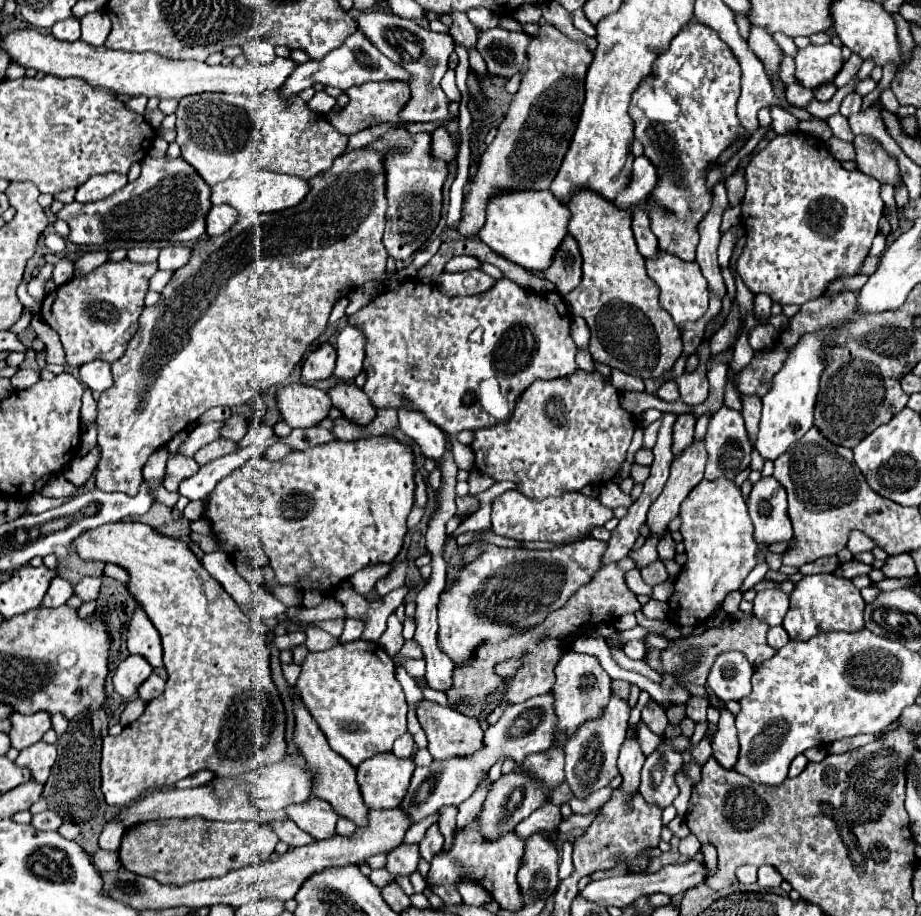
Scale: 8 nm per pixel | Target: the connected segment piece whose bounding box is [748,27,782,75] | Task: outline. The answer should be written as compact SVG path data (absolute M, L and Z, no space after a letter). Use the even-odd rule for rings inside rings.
M752 27L748 43L750 43L752 51L762 59L768 75L776 75L778 65L782 61L782 49L774 43L772 35L762 27Z

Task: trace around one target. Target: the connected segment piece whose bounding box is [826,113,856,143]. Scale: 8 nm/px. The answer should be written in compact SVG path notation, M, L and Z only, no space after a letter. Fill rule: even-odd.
M836 113L836 115L828 117L826 121L828 121L828 125L832 127L834 137L838 137L838 139L842 139L842 141L848 141L848 143L852 143L852 141L854 141L854 137L856 137L856 135L852 133L852 129L850 129L850 125L848 125L846 117L842 117L840 113Z

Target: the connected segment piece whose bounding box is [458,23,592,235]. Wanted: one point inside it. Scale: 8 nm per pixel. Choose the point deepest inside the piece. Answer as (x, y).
(528, 151)

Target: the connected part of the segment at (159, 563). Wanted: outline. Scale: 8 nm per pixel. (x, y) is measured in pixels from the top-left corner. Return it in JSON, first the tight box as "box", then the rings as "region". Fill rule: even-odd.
{"box":[72,521,286,807],"region":[[[118,521],[118,523],[110,523],[110,525],[102,525],[102,527],[96,527],[96,529],[90,529],[88,533],[82,533],[76,541],[72,541],[72,547],[74,551],[78,553],[80,559],[96,559],[96,561],[106,561],[106,563],[116,563],[120,567],[124,567],[128,573],[130,573],[130,583],[128,589],[130,593],[134,595],[134,599],[138,601],[138,605],[144,607],[146,615],[150,617],[150,621],[154,623],[154,627],[158,629],[160,637],[162,637],[162,647],[164,647],[164,667],[168,671],[168,683],[166,683],[166,689],[160,697],[152,699],[144,713],[134,721],[130,723],[128,727],[122,729],[122,733],[118,737],[112,737],[112,735],[106,735],[104,737],[104,743],[102,743],[102,761],[100,761],[100,773],[102,773],[102,793],[104,793],[104,799],[106,799],[106,805],[112,805],[112,807],[124,807],[128,805],[128,801],[136,801],[136,797],[140,797],[144,791],[148,789],[154,789],[154,787],[170,787],[174,785],[176,781],[196,773],[196,771],[202,771],[202,769],[210,769],[214,771],[216,775],[222,775],[222,777],[228,777],[228,775],[240,775],[248,769],[256,769],[258,765],[262,763],[276,763],[284,757],[286,753],[286,743],[284,743],[284,707],[282,707],[282,701],[278,697],[278,691],[270,679],[270,649],[266,645],[266,625],[262,621],[252,621],[246,617],[246,613],[242,613],[242,609],[236,605],[236,601],[224,591],[224,587],[198,563],[198,559],[194,557],[194,553],[188,549],[188,545],[184,541],[176,541],[176,539],[170,539],[170,537],[162,537],[158,533],[154,533],[152,527],[144,525],[144,523],[126,523],[126,521]],[[262,691],[264,691],[264,707],[256,707],[256,705],[262,705]]]}

